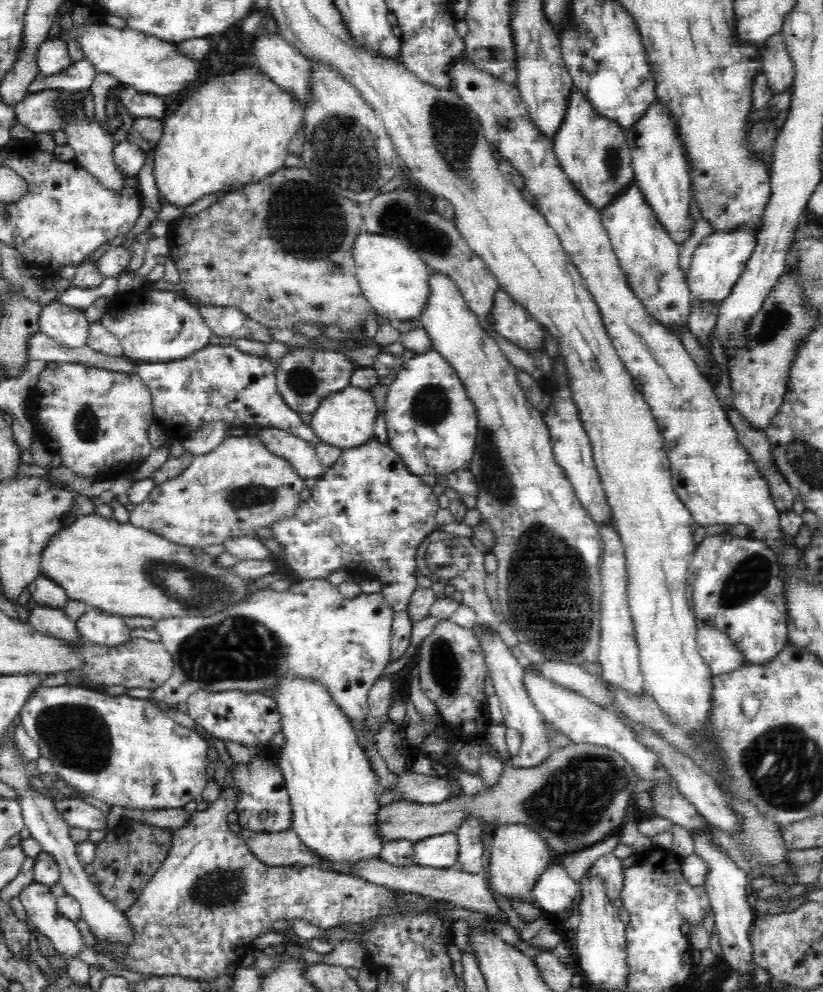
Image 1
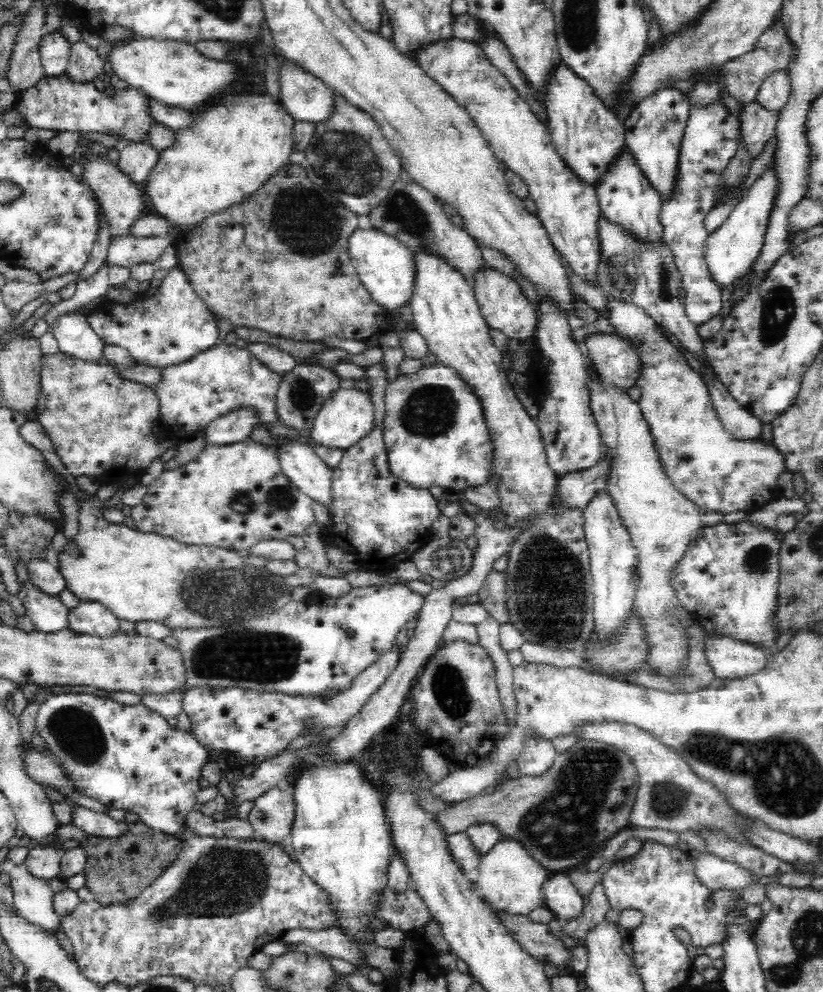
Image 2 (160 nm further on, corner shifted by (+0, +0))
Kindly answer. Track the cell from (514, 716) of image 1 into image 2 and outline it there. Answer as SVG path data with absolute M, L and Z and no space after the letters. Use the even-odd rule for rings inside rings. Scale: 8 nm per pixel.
M530 737L525 740L523 749L516 760L515 770L537 777L543 775L553 764L558 753L552 741L542 737Z

